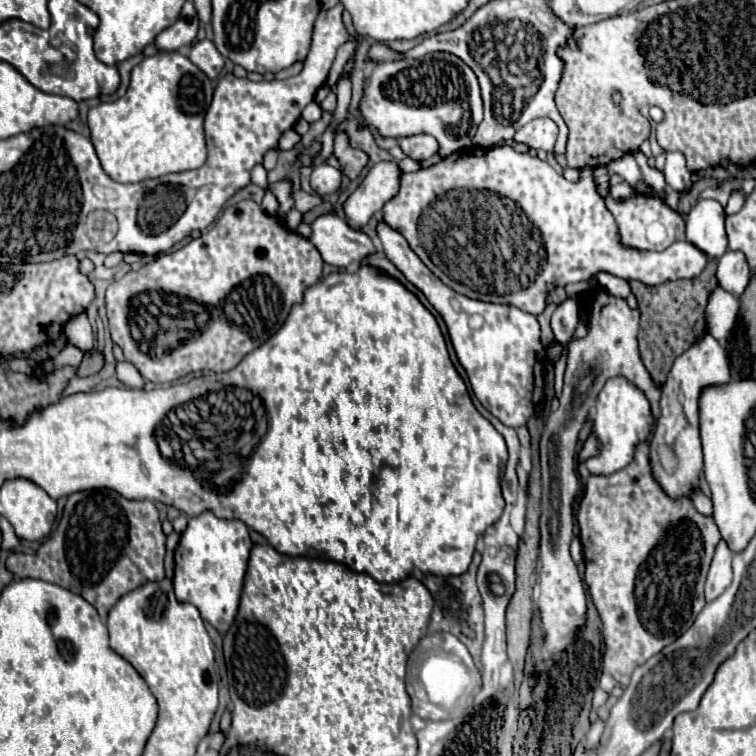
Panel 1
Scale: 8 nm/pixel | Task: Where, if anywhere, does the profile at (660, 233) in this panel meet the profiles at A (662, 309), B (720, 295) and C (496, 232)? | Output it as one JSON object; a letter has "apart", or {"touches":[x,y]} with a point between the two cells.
{"A":"apart","B":"apart","C":{"touches":[634,246]}}

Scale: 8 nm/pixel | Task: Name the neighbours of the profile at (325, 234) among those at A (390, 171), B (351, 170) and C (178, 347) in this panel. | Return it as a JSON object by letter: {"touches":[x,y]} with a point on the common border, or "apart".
{"A":{"touches":[351,226]},"B":"apart","C":{"touches":[317,250]}}

